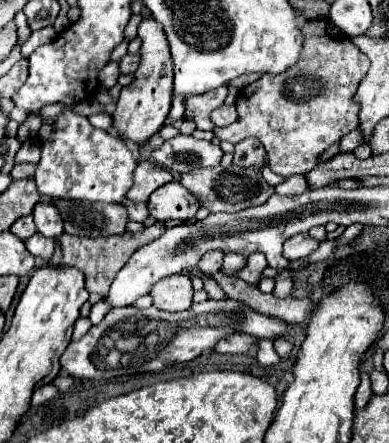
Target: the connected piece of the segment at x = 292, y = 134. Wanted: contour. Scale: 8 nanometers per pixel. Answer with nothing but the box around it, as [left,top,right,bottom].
[215,20,371,178]

